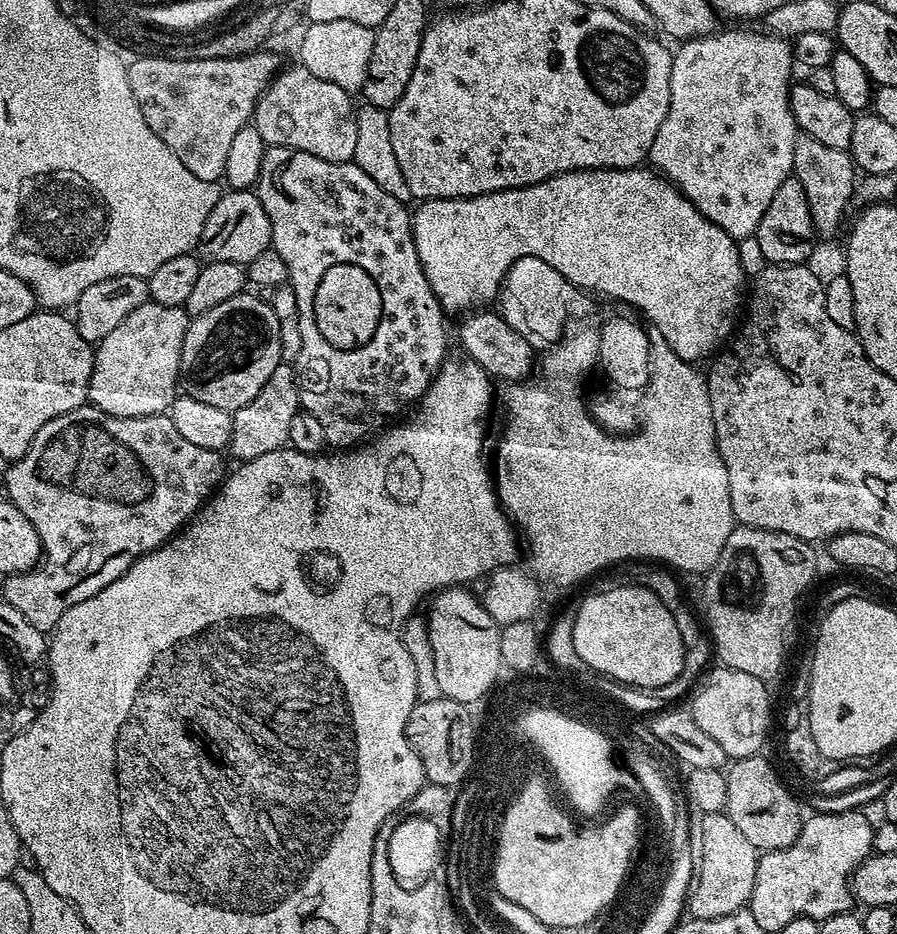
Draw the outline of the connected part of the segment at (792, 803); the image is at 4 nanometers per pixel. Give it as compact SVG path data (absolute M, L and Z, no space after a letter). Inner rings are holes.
M764 754L732 760L726 768L726 802L724 811L730 822L750 841L757 853L763 854L788 848L798 838L806 819L800 813L796 796L780 781L776 768Z

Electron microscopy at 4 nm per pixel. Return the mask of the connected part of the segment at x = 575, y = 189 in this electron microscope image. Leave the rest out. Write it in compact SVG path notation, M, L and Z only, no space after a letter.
M651 167L583 168L551 176L530 186L487 192L481 196L463 196L453 200L426 200L419 207L420 209L417 212L415 209L412 216L414 246L418 250L418 258L422 262L426 282L430 282L445 313L452 314L452 312L460 311L463 313L465 310L480 310L491 305L488 303L491 300L493 303L499 297L500 286L504 283L504 276L510 270L513 262L523 256L531 256L533 261L541 260L549 266L554 266L557 277L567 280L568 283L576 285L581 290L587 290L589 293L591 293L590 291L601 292L602 295L613 296L614 299L621 300L624 304L633 304L652 323L651 327L658 334L662 334L662 338L672 347L674 354L678 354L678 358L683 360L700 362L696 360L706 359L705 361L707 361L733 335L734 329L737 327L738 317L742 312L742 297L746 292L746 275L741 262L739 262L737 241L733 240L730 234L726 234L726 230L722 230L714 222L710 222L710 218L701 214L674 184Z

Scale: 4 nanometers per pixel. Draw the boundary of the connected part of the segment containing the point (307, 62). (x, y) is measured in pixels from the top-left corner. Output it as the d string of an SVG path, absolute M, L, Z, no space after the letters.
M345 20L309 23L307 27L300 40L302 67L318 78L326 78L326 82L334 82L334 86L340 86L349 94L359 93L366 82L366 66L370 62L370 50L374 50L375 31Z

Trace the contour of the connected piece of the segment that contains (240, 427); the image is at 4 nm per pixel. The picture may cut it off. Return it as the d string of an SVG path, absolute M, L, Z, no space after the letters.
M281 362L274 370L274 374L270 374L270 382L262 386L260 393L246 406L232 413L232 433L227 451L232 452L236 462L243 462L259 458L262 454L270 454L270 450L285 447L288 444L290 422L299 411L300 391L296 385L295 367Z

